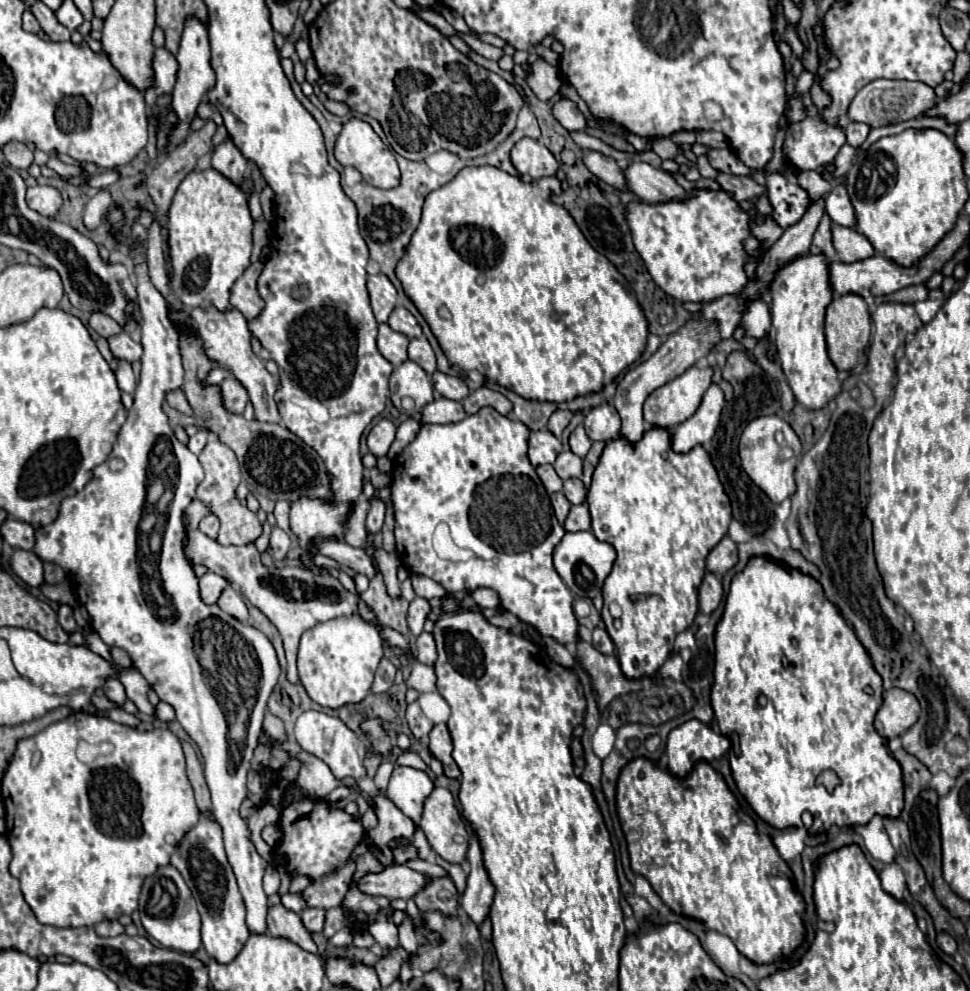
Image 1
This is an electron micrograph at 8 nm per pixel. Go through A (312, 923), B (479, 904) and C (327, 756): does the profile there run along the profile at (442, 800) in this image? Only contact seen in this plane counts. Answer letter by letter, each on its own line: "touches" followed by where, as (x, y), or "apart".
A: apart
B: touches (467, 847)
C: apart

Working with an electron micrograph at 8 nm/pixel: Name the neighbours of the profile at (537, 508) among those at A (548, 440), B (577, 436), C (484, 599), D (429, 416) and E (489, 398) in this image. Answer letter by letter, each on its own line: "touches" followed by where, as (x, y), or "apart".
A: touches (527, 451)
B: apart
C: touches (493, 590)
D: touches (444, 423)
E: touches (492, 407)

